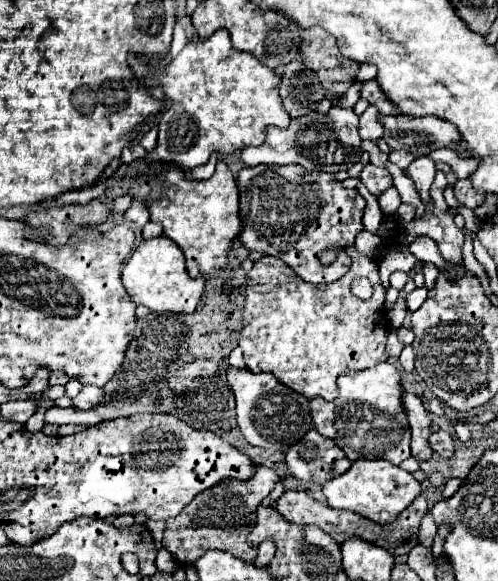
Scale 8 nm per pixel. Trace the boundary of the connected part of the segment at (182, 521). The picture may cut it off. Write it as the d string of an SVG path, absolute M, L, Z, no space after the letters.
M256 464L254 476L248 478L246 482L228 478L228 482L218 482L218 486L204 490L178 516L166 520L166 530L162 538L164 548L182 564L190 564L198 560L210 548L230 552L246 562L254 562L256 548L250 546L246 536L250 528L256 524L258 504L270 494L276 480L278 480L278 474L274 472L274 468Z

